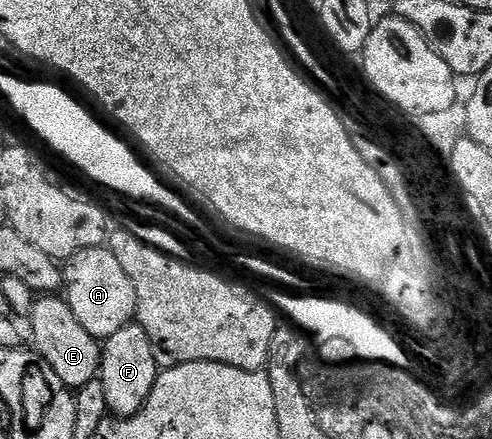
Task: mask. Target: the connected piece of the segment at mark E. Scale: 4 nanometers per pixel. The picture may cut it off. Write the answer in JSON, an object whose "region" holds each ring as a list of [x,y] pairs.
{"region":[[[41,296],[33,303],[33,312],[28,319],[33,329],[32,349],[51,364],[52,377],[58,378],[62,386],[80,388],[87,380],[98,377],[101,372],[102,343],[71,312],[69,303],[61,296]]]}

